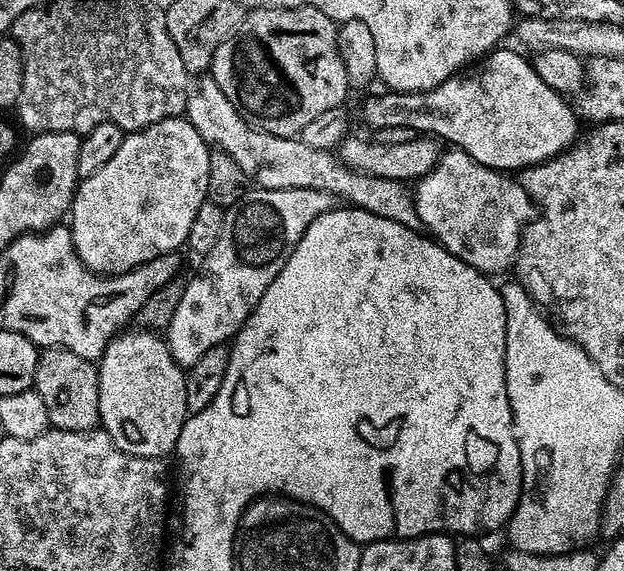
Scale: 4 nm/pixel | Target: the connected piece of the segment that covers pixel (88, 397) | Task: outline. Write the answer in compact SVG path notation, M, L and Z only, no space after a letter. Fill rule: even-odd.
M47 347L40 352L35 384L33 389L43 397L48 412L50 424L57 429L77 431L78 433L92 432L100 424L99 420L99 370L95 361L85 359L81 355L73 355L68 349Z

